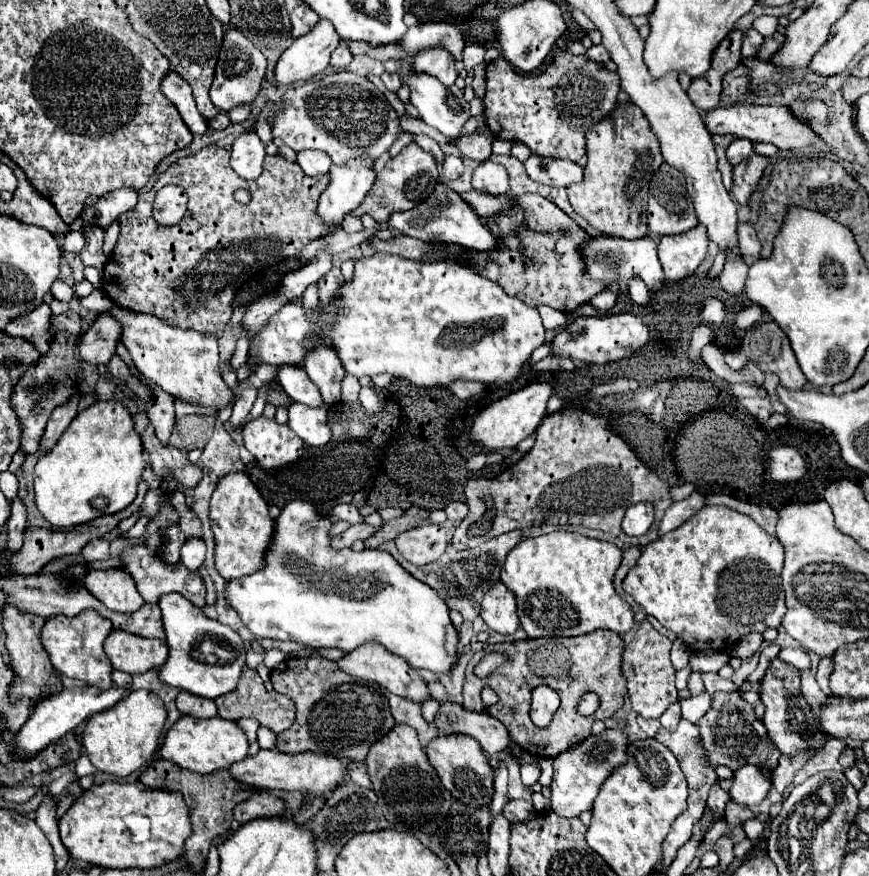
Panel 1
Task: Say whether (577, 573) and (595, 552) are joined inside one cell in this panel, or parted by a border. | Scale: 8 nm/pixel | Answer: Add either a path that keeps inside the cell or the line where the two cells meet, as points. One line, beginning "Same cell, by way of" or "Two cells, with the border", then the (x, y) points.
Same cell, by way of (590, 567)

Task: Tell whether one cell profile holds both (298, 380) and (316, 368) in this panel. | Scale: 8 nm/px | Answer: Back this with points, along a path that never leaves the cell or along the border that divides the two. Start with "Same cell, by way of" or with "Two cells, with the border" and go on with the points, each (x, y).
Two cells, with the border (301, 366), (308, 374), (310, 381), (318, 388), (324, 404)

